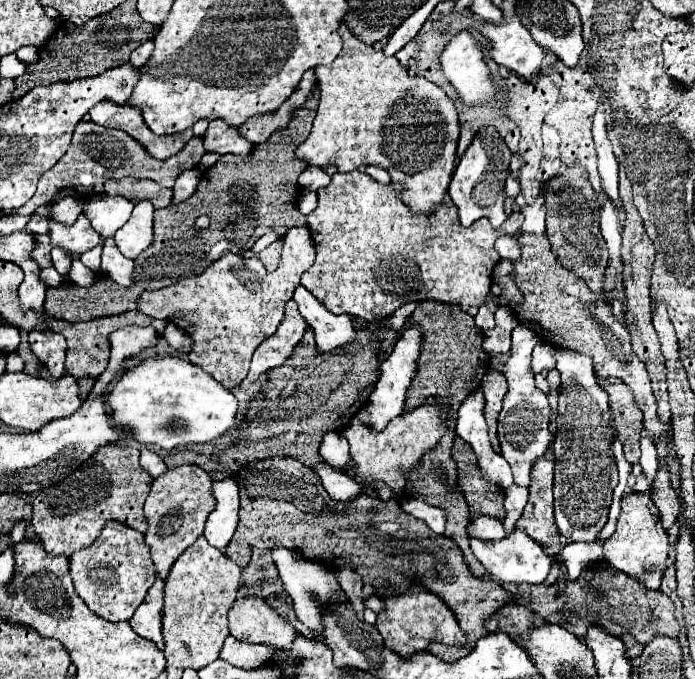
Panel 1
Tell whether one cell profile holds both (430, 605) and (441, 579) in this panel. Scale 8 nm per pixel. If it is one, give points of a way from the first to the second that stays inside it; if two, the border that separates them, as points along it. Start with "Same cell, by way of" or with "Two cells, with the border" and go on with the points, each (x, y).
Two cells, with the border (406, 593), (415, 585), (420, 585), (424, 590), (441, 598), (456, 617)

